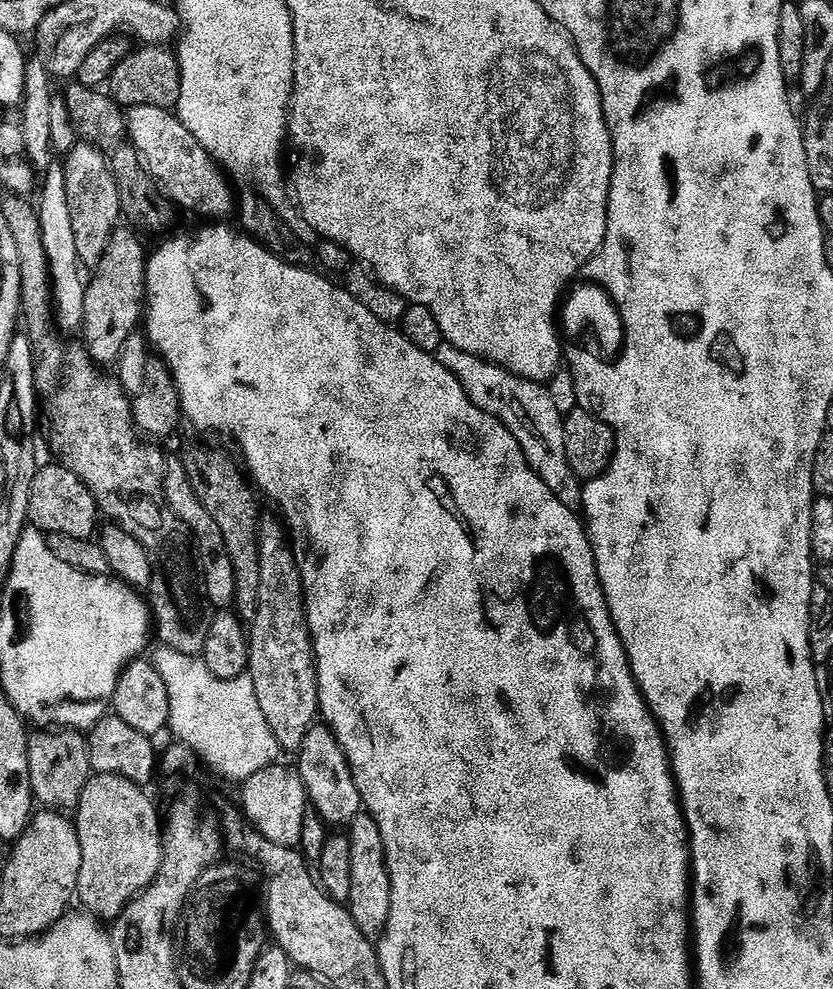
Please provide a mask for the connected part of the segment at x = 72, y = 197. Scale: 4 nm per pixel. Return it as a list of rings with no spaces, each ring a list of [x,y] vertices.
[[[92,142],[77,143],[72,151],[67,153],[63,161],[65,168],[66,193],[69,199],[71,225],[74,226],[75,245],[77,258],[85,269],[92,270],[106,252],[107,244],[111,242],[112,232],[122,220],[120,211],[120,191],[113,176],[110,160],[107,155],[99,152],[101,149]]]

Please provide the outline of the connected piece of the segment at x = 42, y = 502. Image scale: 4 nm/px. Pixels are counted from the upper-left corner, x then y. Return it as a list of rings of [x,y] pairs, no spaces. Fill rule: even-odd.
[[[58,462],[37,467],[34,486],[30,490],[30,514],[28,522],[37,532],[62,534],[75,540],[92,540],[97,531],[96,496],[70,470]]]

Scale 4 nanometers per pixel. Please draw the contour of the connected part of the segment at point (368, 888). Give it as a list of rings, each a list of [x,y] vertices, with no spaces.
[[[361,814],[354,817],[346,834],[350,838],[350,900],[346,907],[364,937],[376,942],[384,935],[388,925],[392,893],[382,830],[378,830],[378,822],[374,822],[372,816]]]

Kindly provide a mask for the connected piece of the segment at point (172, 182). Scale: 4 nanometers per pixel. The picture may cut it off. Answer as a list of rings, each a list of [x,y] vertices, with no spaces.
[[[132,106],[127,109],[127,137],[131,140],[153,180],[166,190],[173,205],[181,204],[200,216],[228,216],[232,212],[232,188],[225,169],[216,163],[202,142],[186,130],[175,111],[158,106]]]

